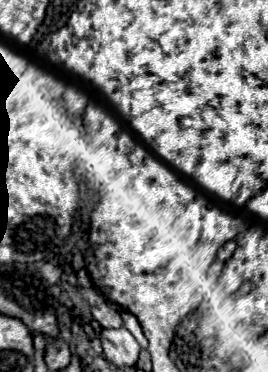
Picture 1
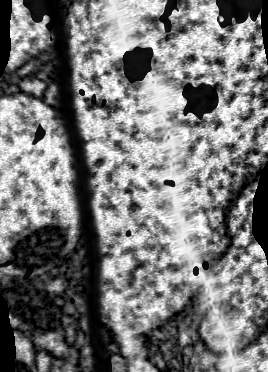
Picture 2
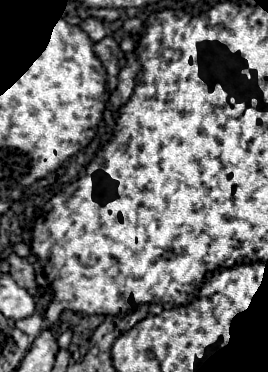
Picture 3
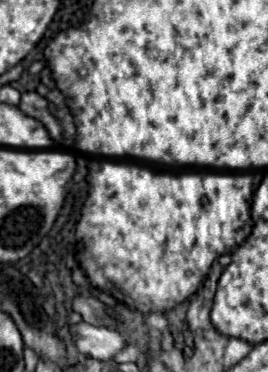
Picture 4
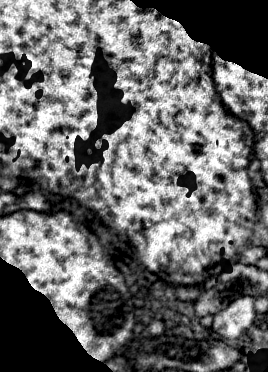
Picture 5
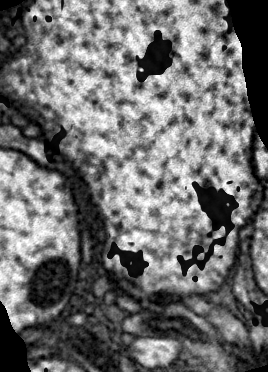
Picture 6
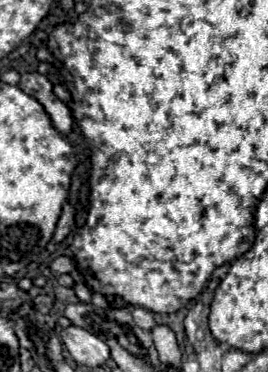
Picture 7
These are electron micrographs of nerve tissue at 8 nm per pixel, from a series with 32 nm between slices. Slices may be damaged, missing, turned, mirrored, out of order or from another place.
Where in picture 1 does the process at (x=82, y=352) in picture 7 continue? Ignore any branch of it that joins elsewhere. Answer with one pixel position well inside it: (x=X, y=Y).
(x=122, y=348)

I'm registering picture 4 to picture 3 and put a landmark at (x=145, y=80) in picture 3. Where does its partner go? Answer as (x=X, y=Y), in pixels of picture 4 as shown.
(x=79, y=106)

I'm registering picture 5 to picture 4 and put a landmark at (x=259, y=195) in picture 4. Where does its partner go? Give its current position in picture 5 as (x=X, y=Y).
(x=227, y=101)

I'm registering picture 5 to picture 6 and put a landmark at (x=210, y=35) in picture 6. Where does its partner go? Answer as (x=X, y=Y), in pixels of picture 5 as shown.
(x=131, y=17)

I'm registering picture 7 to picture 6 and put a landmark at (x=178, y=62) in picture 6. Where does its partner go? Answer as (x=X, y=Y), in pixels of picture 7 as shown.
(x=224, y=89)

